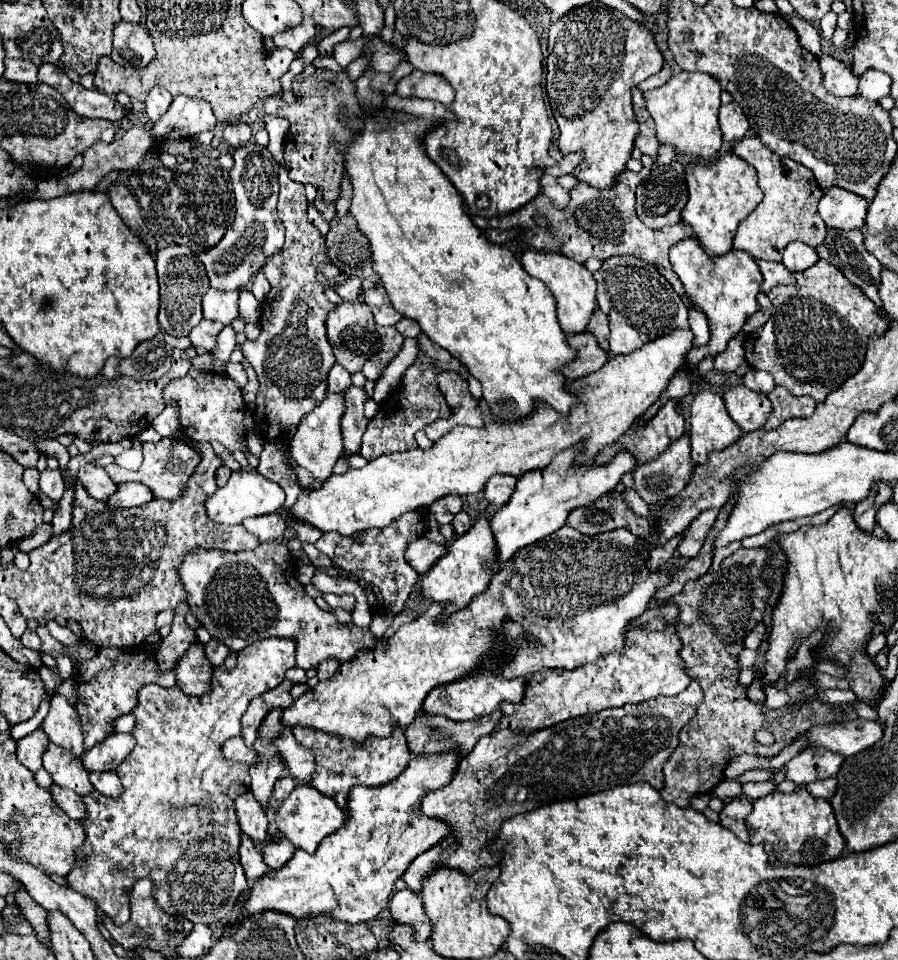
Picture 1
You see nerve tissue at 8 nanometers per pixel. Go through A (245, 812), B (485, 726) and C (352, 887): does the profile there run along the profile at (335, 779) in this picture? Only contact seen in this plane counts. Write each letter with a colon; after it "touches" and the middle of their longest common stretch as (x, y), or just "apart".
A: apart
B: touches (407, 743)
C: touches (375, 786)

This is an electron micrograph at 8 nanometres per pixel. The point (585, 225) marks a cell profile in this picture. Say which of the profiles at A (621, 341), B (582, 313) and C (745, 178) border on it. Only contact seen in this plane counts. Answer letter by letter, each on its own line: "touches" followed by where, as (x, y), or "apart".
A: touches (651, 265)
B: touches (559, 253)
C: touches (689, 225)

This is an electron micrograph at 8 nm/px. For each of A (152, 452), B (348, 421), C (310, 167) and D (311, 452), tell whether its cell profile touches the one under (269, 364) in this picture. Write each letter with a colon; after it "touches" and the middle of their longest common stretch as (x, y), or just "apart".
A: apart
B: apart
C: touches (291, 178)
D: touches (312, 409)

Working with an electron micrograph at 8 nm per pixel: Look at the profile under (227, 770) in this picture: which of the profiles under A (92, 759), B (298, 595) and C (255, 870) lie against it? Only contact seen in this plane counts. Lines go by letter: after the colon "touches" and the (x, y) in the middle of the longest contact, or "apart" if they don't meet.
A: touches (129, 752)
B: touches (272, 637)
C: touches (240, 863)

